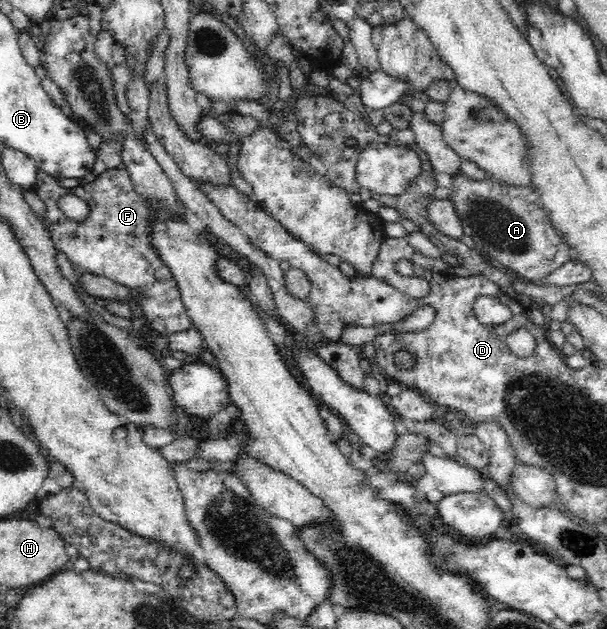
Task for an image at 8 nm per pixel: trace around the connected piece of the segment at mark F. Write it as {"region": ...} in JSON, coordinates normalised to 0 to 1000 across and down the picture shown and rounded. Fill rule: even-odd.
{"region":[[[191,266],[166,273],[158,283],[125,299],[102,299],[87,280],[69,270],[59,273],[59,293],[54,304],[76,324],[77,340],[71,361],[86,372],[86,386],[92,397],[102,397],[119,423],[133,423],[142,434],[171,439],[189,450],[241,471],[242,504],[236,510],[252,515],[254,525],[267,533],[305,528],[318,517],[308,493],[298,479],[298,463],[280,428],[267,418],[265,404],[252,388],[254,355],[259,339],[224,307],[219,289],[208,269]],[[110,308],[145,323],[148,343],[138,353],[124,353],[105,342],[96,321]]]}

